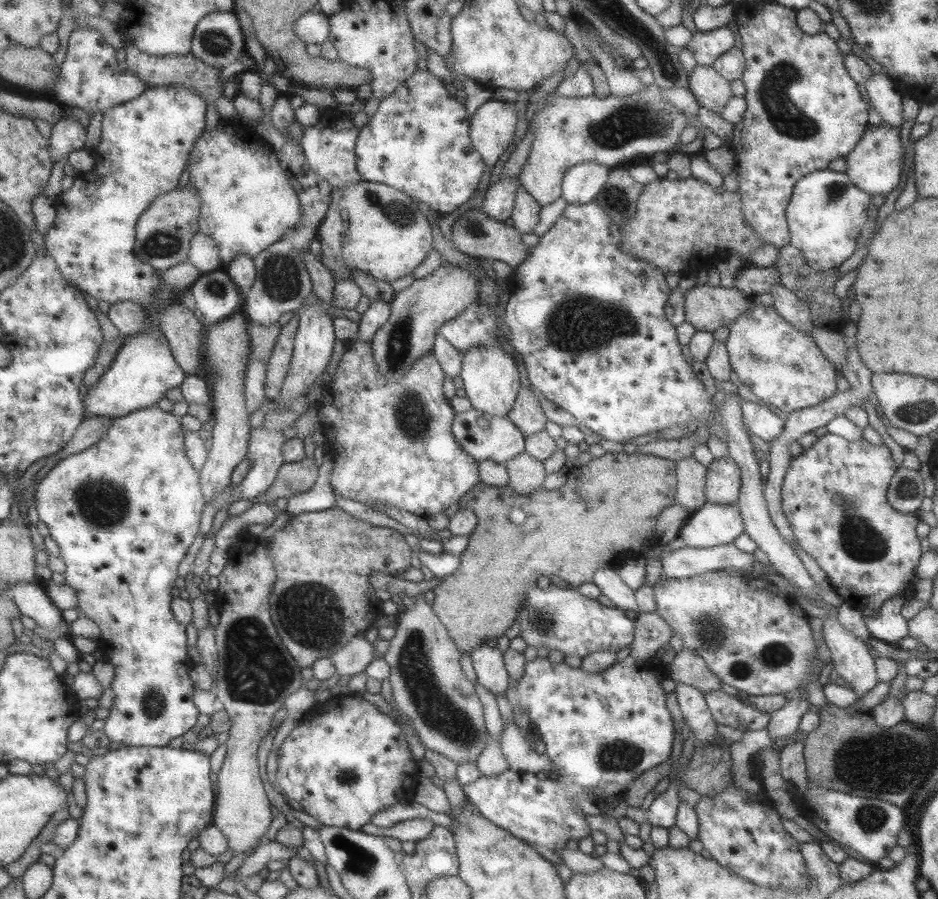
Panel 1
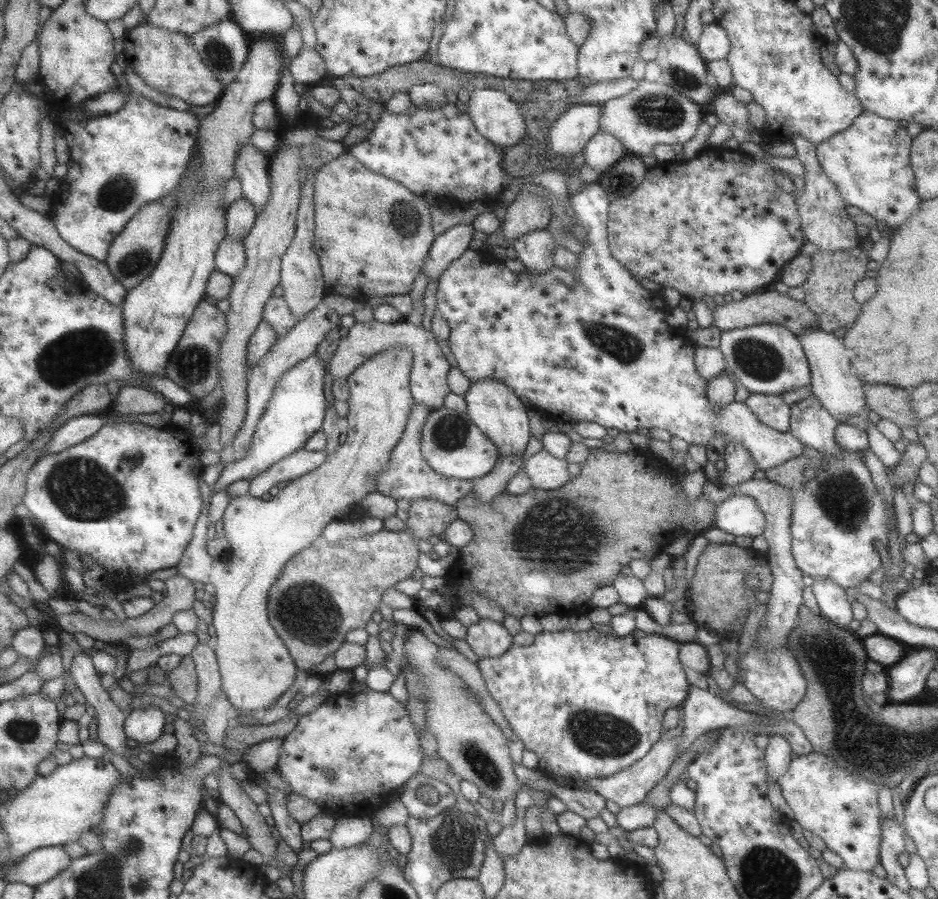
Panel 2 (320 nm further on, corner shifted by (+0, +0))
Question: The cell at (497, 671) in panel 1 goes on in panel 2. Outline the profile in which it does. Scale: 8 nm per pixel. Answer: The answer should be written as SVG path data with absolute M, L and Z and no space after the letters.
M480 618L467 626L465 642L471 651L480 658L497 658L509 650L513 636L499 622Z

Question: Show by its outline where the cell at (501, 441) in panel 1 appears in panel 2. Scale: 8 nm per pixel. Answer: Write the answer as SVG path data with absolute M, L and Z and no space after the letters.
M445 406L432 409L421 427L419 448L431 470L445 478L471 480L490 471L499 458L495 445L474 425L466 413Z

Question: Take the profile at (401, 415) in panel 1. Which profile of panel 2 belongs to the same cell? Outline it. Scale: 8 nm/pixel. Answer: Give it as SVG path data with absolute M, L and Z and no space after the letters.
M414 402L411 407L409 418L407 419L403 434L399 442L390 452L389 460L379 471L376 478L376 490L385 496L394 498L404 498L409 502L416 498L428 498L434 501L441 501L448 505L454 505L459 498L470 492L472 482L457 478L445 478L429 468L425 462L419 448L420 432L426 416L431 412L431 408L424 404Z

